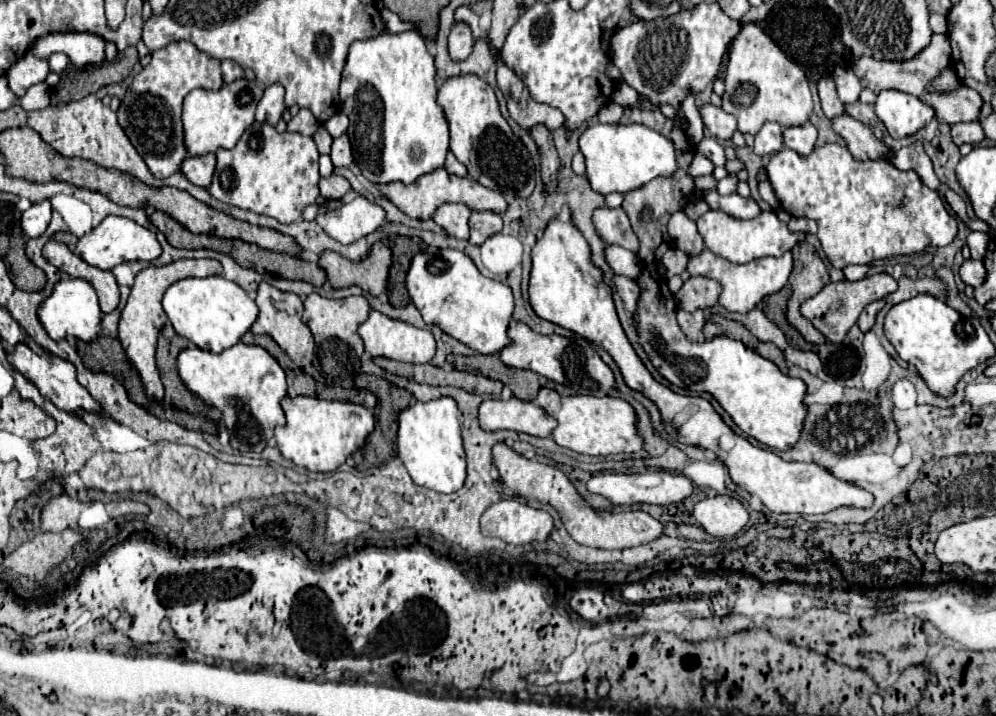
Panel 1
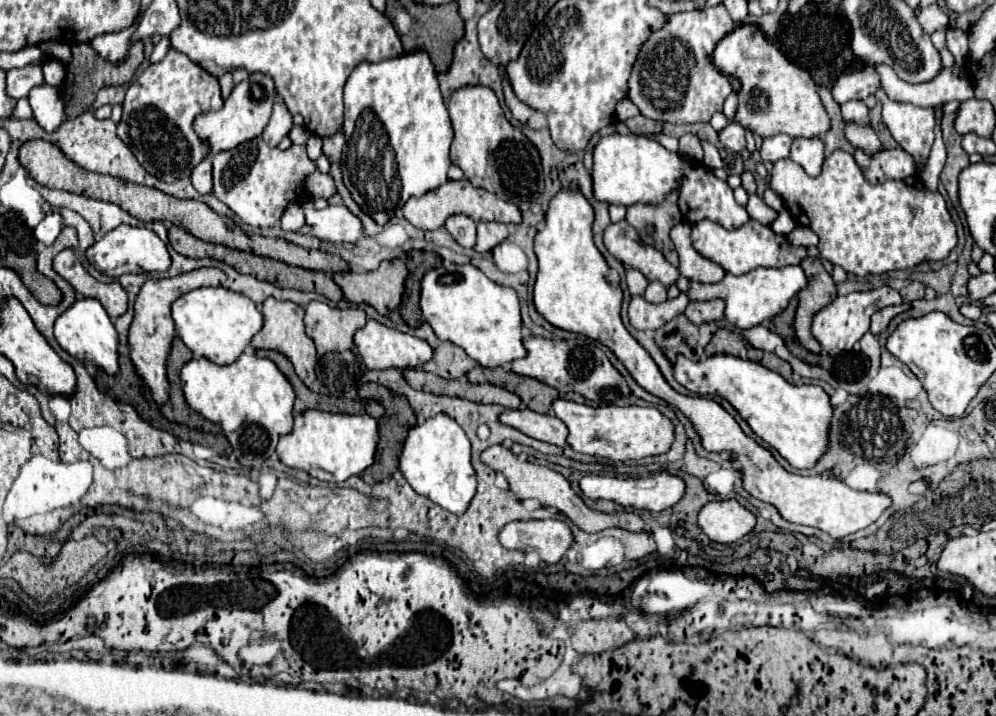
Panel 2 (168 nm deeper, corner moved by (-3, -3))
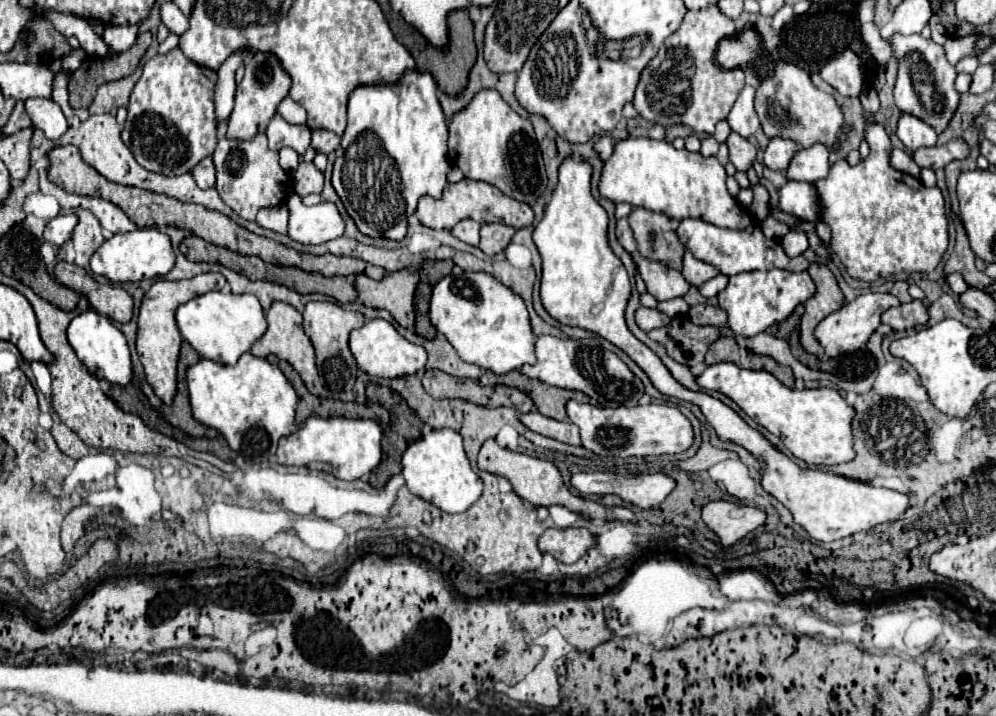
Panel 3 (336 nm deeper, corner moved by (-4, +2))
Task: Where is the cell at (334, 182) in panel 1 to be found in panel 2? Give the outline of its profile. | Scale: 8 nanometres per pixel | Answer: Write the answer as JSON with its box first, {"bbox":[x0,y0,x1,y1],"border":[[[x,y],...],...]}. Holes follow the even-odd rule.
{"bbox":[303,170,335,200],"border":[[[315,170],[313,174],[309,174],[303,182],[303,188],[307,190],[307,194],[315,200],[315,198],[329,198],[335,194],[335,186],[333,186],[333,178],[329,174],[321,174],[319,170]]]}

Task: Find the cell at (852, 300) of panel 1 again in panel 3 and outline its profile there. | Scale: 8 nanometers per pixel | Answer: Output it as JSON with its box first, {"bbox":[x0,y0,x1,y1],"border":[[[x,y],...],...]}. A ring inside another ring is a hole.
{"bbox":[816,293,898,357],"border":[[[864,293],[860,297],[856,297],[850,303],[844,303],[838,311],[834,311],[832,315],[824,317],[818,327],[816,327],[816,339],[820,341],[820,345],[826,349],[828,357],[838,357],[842,353],[852,353],[858,351],[868,339],[870,335],[876,331],[876,327],[880,325],[880,315],[898,305],[898,297],[890,295],[890,293]]]}

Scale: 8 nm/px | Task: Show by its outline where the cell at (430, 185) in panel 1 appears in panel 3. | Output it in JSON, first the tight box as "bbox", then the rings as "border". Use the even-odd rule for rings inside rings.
{"bbox":[414,179,534,229],"border":[[[462,179],[458,183],[450,183],[440,199],[432,199],[430,195],[420,197],[420,203],[414,213],[422,225],[430,229],[452,229],[460,219],[474,219],[478,223],[504,223],[514,229],[522,229],[532,225],[534,213],[530,205],[516,201],[512,197],[502,195],[494,185],[484,183],[484,181],[472,181],[472,179]]]}

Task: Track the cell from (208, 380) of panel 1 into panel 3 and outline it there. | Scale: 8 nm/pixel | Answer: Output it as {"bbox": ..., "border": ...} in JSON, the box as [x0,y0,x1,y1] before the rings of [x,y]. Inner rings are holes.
{"bbox":[186,353,296,463],"border":[[[244,353],[236,365],[220,365],[210,359],[200,359],[186,371],[192,415],[218,429],[230,449],[244,455],[246,461],[264,463],[274,457],[278,439],[296,431],[294,409],[296,391],[284,379],[284,373],[270,361]]]}

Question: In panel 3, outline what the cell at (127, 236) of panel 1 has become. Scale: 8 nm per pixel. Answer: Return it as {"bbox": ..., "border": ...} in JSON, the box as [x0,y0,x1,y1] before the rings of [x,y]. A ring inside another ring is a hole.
{"bbox":[90,229,174,283],"border":[[[136,229],[128,233],[116,233],[104,241],[90,257],[90,267],[96,275],[108,277],[112,283],[142,281],[152,277],[164,277],[174,267],[174,249],[170,237],[158,229]]]}

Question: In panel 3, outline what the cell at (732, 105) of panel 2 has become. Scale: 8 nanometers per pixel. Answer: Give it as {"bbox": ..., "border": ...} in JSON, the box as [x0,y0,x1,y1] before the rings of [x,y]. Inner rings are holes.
{"bbox":[726,85,760,137],"border":[[[746,85],[740,91],[740,95],[738,95],[734,107],[730,109],[726,121],[742,137],[750,137],[756,133],[756,129],[760,127],[760,119],[754,111],[754,87],[752,85]]]}

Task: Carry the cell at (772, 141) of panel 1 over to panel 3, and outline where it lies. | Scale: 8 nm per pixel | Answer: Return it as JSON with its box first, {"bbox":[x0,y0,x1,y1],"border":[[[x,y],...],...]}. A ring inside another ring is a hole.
{"bbox":[764,137,798,171],"border":[[[772,137],[766,151],[764,151],[764,165],[768,165],[770,169],[786,171],[792,155],[796,153],[796,149],[798,149],[798,145],[792,143],[792,139]]]}

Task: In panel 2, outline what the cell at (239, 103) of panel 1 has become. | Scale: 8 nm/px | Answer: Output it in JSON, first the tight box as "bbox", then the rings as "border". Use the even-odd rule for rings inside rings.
{"bbox":[195,72,277,154],"border":[[[255,72],[233,88],[231,96],[225,100],[225,104],[219,112],[207,112],[203,116],[197,116],[195,130],[201,138],[205,138],[209,142],[213,154],[221,152],[221,150],[231,150],[231,148],[239,146],[241,142],[259,138],[263,134],[263,130],[269,122],[269,116],[271,116],[275,96],[277,96],[277,90],[275,90],[273,78],[267,74]]]}

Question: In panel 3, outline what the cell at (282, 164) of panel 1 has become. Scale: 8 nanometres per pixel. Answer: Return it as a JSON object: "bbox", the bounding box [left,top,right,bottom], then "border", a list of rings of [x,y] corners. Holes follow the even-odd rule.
{"bbox":[212,133,292,221],"border":[[[264,133],[248,141],[232,141],[220,137],[212,159],[218,175],[216,191],[220,193],[222,201],[232,207],[242,219],[254,221],[262,207],[286,205],[288,197],[292,195],[292,177],[280,167],[278,153],[268,147]]]}

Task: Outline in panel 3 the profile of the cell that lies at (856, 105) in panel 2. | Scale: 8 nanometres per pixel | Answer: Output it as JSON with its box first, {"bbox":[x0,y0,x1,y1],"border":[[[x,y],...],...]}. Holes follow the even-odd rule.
{"bbox":[814,121,948,281],"border":[[[868,121],[866,128],[870,155],[858,165],[848,165],[846,159],[838,159],[830,167],[828,177],[814,183],[820,203],[820,221],[832,229],[830,247],[840,257],[848,275],[862,281],[874,281],[880,275],[886,277],[900,271],[934,271],[948,249],[948,219],[942,191],[938,187],[926,187],[920,179],[896,171],[888,163],[892,145],[884,125]]]}

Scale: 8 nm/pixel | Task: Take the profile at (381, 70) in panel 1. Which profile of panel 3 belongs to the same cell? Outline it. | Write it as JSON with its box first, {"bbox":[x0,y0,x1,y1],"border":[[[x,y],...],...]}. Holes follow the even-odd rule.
{"bbox":[332,69,448,239],"border":[[[416,69],[404,71],[396,83],[360,85],[348,97],[348,127],[342,135],[342,159],[334,163],[332,185],[340,195],[348,215],[356,221],[358,229],[370,237],[404,239],[406,219],[416,211],[416,203],[422,195],[440,197],[448,185],[448,119],[438,101],[438,87],[428,71],[418,73]]]}

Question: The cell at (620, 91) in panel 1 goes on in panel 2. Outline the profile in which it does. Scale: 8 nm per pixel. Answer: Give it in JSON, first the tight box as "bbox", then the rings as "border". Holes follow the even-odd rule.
{"bbox":[617,98,639,122],"border":[[[629,98],[623,100],[623,102],[617,106],[617,120],[621,120],[621,122],[625,122],[627,118],[633,118],[633,116],[637,116],[637,114],[639,114],[639,110],[635,108],[635,104],[631,104]]]}

